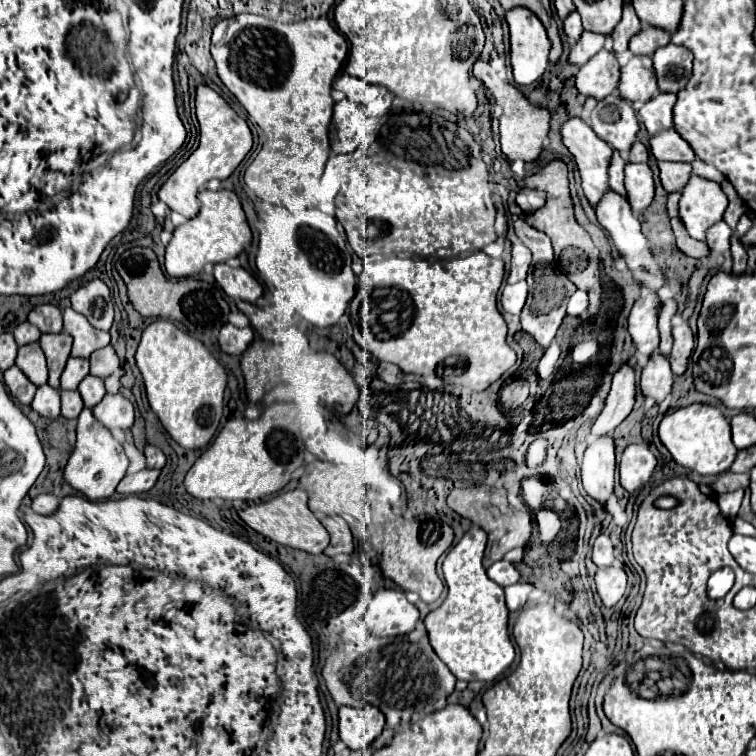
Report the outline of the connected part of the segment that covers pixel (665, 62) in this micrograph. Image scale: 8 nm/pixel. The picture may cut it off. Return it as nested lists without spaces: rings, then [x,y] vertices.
[[[669,42],[653,54],[653,68],[661,92],[679,92],[691,78],[693,54],[685,46]]]

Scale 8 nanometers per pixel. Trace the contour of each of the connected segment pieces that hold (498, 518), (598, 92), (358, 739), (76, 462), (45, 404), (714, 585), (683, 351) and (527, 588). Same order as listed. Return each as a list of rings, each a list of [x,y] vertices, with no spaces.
[[[475,486],[475,488],[463,488],[463,490],[453,490],[447,496],[447,504],[451,510],[455,510],[459,516],[469,518],[473,524],[481,526],[487,536],[487,550],[483,558],[483,566],[489,568],[493,562],[501,560],[509,550],[525,546],[529,536],[531,536],[531,514],[513,508],[507,502],[507,492],[503,488],[489,488],[489,486]]]
[[[599,50],[577,72],[577,90],[583,96],[593,96],[597,100],[611,94],[617,88],[617,82],[619,82],[619,62],[615,54],[609,50]]]
[[[341,706],[339,708],[339,738],[351,748],[361,750],[367,748],[381,732],[383,732],[385,716],[377,706]]]
[[[83,408],[81,416],[79,416],[79,424],[77,424],[77,444],[75,444],[75,450],[63,472],[65,480],[75,490],[85,494],[89,500],[103,500],[115,492],[117,484],[121,482],[121,478],[127,472],[127,466],[129,466],[129,460],[125,456],[121,442],[117,442],[113,438],[113,434],[95,420],[95,416],[89,408]]]
[[[49,384],[37,388],[37,394],[31,402],[31,408],[43,418],[57,418],[59,412],[59,390],[49,388]]]
[[[723,567],[713,573],[707,582],[709,598],[716,600],[724,597],[734,585],[734,572],[729,567]]]
[[[687,322],[673,328],[673,340],[675,342],[673,342],[673,350],[669,356],[671,370],[675,374],[683,374],[687,368],[687,358],[693,352],[693,334],[691,334],[691,328]]]
[[[517,582],[517,584],[513,584],[513,586],[507,586],[505,588],[505,600],[507,600],[507,608],[511,610],[511,612],[515,612],[515,610],[519,610],[523,604],[525,604],[525,598],[527,598],[527,594],[531,592],[531,584],[523,584],[523,582]]]

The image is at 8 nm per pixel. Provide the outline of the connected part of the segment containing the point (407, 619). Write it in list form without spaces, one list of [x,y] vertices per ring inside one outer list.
[[[377,590],[365,612],[365,624],[375,636],[407,634],[417,620],[419,610],[405,600],[403,590]]]

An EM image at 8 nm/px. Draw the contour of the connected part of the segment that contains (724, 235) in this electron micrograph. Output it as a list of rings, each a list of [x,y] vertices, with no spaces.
[[[721,220],[707,230],[707,240],[705,242],[707,242],[711,252],[725,254],[725,252],[729,252],[729,236],[731,236],[731,228]]]

